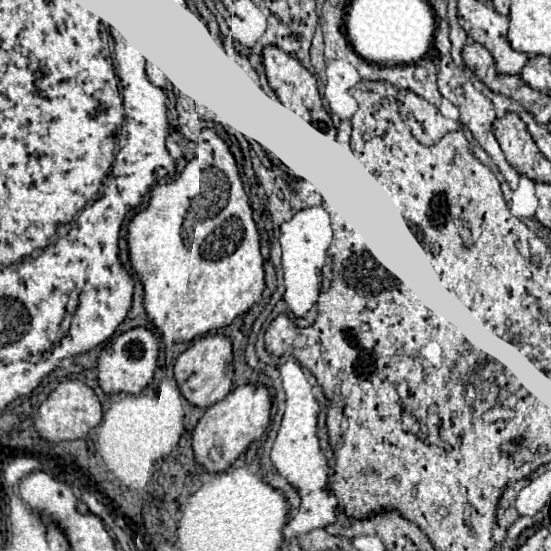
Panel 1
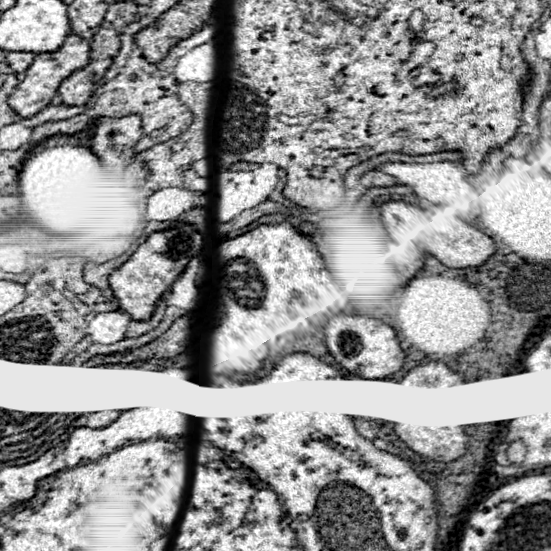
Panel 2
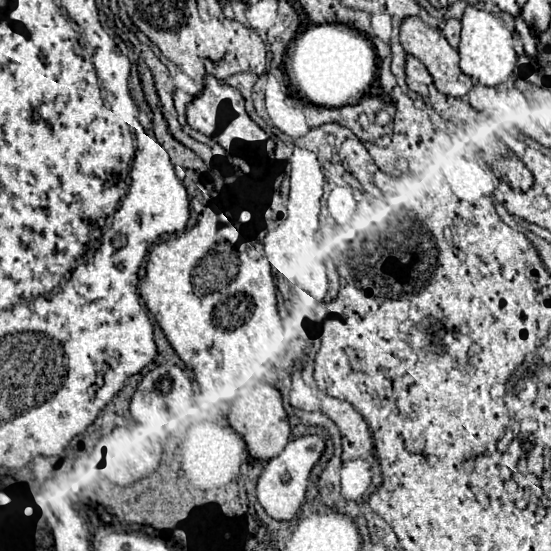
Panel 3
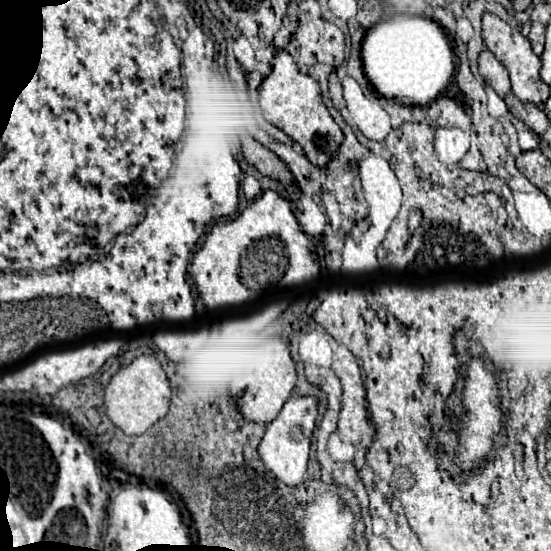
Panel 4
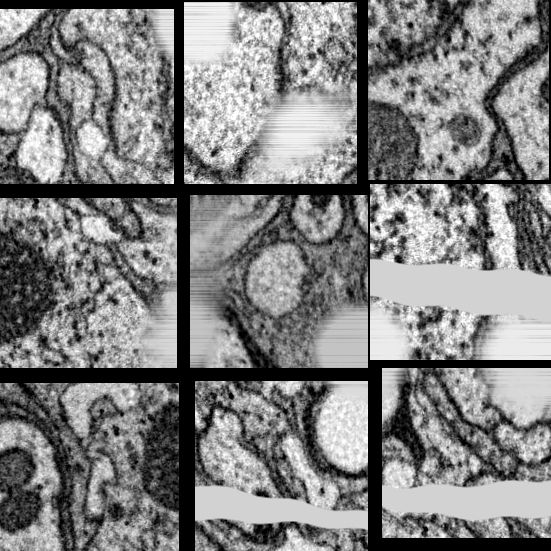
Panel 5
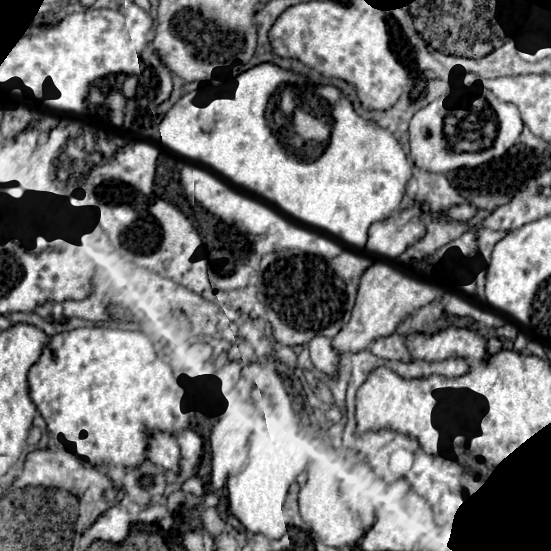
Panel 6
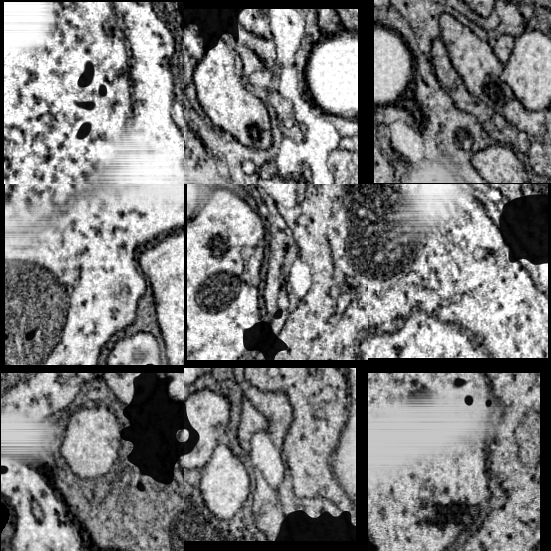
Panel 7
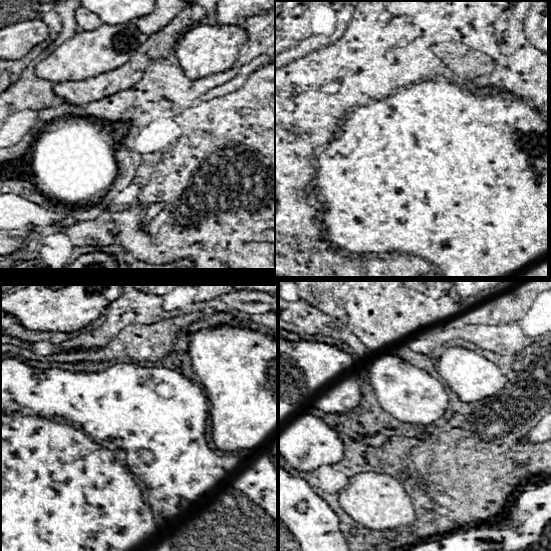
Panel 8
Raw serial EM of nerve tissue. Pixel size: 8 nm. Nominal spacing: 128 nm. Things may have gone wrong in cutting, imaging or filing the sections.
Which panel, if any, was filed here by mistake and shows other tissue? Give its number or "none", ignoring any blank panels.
6

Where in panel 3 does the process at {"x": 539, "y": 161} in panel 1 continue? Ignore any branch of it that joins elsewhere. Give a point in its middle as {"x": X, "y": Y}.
{"x": 505, "y": 163}

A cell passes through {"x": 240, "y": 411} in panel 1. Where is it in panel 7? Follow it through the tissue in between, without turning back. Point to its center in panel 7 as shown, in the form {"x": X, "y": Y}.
{"x": 224, "y": 486}

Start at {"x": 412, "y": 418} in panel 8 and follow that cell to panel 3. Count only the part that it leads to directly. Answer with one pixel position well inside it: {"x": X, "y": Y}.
{"x": 261, "y": 417}

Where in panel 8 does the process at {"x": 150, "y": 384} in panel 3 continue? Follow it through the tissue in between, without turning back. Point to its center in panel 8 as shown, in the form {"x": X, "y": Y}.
{"x": 305, "y": 440}

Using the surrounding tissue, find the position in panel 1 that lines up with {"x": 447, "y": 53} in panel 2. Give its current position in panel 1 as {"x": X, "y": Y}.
{"x": 417, "y": 472}

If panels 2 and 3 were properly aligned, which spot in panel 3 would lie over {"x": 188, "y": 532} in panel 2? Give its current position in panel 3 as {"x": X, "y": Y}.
{"x": 20, "y": 213}

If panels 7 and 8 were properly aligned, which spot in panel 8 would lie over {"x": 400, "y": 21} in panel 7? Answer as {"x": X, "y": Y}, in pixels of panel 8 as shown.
{"x": 37, "y": 112}

